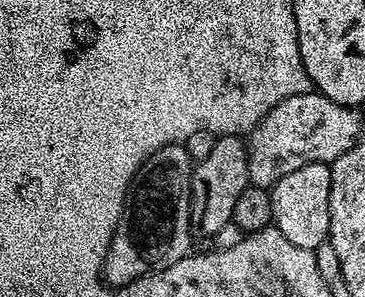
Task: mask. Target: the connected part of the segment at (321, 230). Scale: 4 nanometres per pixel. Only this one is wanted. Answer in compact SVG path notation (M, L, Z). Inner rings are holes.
M323 162L303 164L295 172L287 172L271 188L269 196L273 209L272 225L276 226L291 244L316 252L329 237L329 205L331 204L331 172Z

